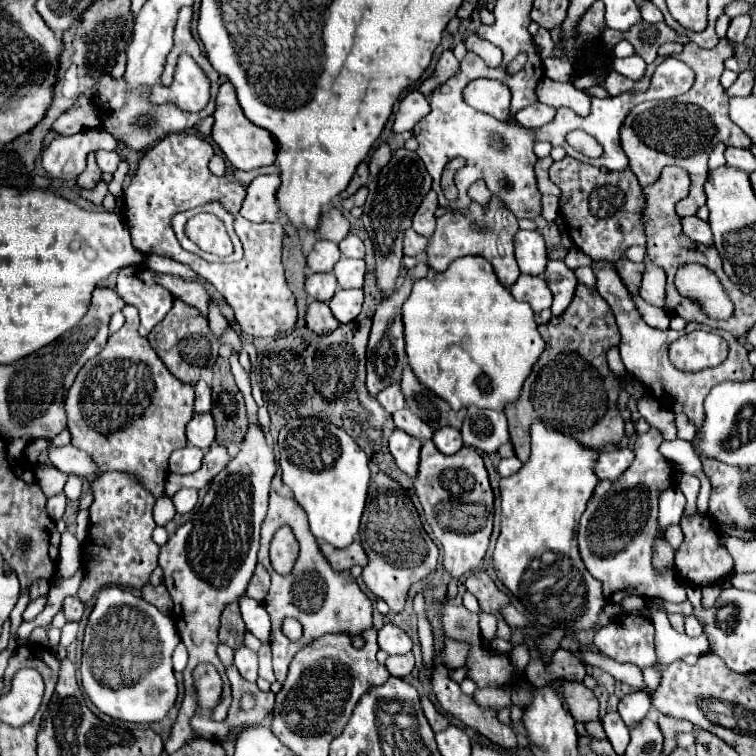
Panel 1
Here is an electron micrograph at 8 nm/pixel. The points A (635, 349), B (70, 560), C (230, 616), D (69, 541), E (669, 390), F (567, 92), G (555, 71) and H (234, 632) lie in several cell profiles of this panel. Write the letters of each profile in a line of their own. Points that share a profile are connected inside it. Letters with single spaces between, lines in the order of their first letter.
A E
B D
C H
F
G

